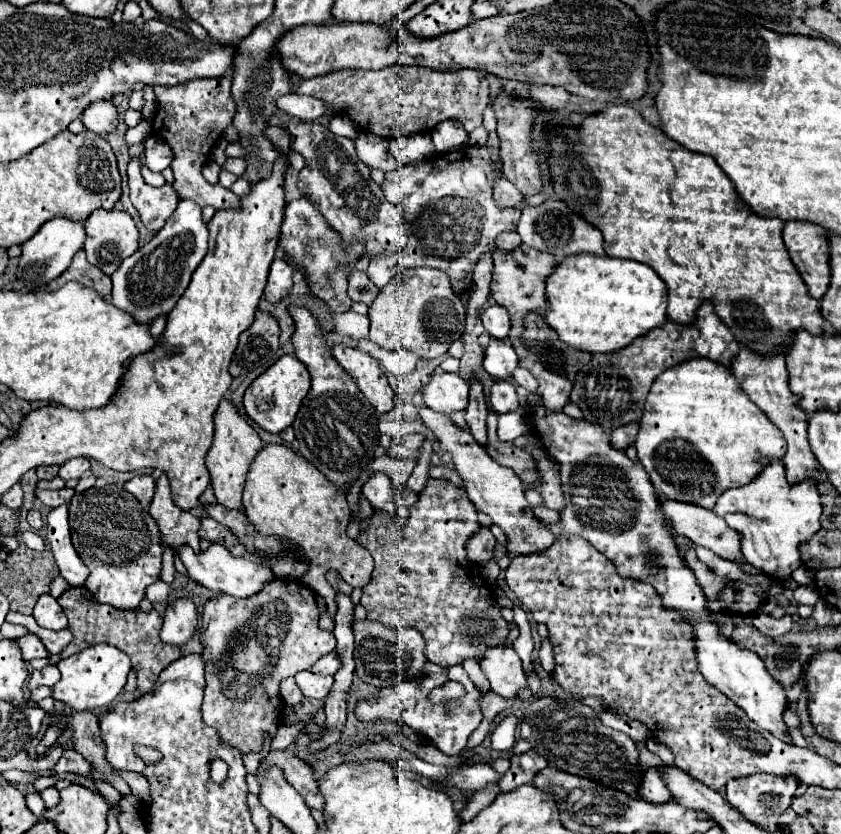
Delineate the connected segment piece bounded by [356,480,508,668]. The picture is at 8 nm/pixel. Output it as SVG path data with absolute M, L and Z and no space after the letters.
M428 480L424 490L418 494L418 500L408 510L410 516L402 528L396 528L388 514L374 512L368 520L368 528L356 538L356 542L374 558L372 580L362 588L360 598L360 604L366 608L366 618L396 630L402 630L404 626L416 628L426 640L424 656L442 668L462 664L468 658L480 662L488 646L496 646L500 642L504 644L508 638L508 624L500 616L500 606L494 602L492 592L480 574L480 566L466 558L464 546L480 528L478 512L464 490L442 480Z

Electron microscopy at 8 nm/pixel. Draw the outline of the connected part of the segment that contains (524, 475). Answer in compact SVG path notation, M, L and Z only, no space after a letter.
M488 406L488 446L486 452L492 460L496 460L502 466L512 468L520 480L526 484L526 488L536 488L540 484L540 474L536 470L534 456L522 448L516 448L512 442L502 442L496 436L496 412L492 406Z

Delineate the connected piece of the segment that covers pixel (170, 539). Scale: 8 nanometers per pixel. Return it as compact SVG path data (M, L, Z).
M162 474L156 482L154 500L150 504L150 516L158 524L160 540L164 546L176 550L178 546L186 544L196 552L200 550L198 548L200 538L196 534L200 528L200 520L196 516L192 516L190 512L184 512L178 506L174 506L166 474Z

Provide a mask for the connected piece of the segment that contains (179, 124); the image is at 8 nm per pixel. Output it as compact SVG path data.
M226 74L222 78L200 78L176 86L154 88L158 108L152 120L152 128L154 134L168 142L174 152L174 160L170 166L174 172L174 190L180 198L190 198L200 206L214 206L216 210L240 206L240 198L232 190L220 184L210 184L202 176L202 164L210 158L212 146L222 138L224 128L232 124L236 114L236 102L232 100L230 86L232 74Z

